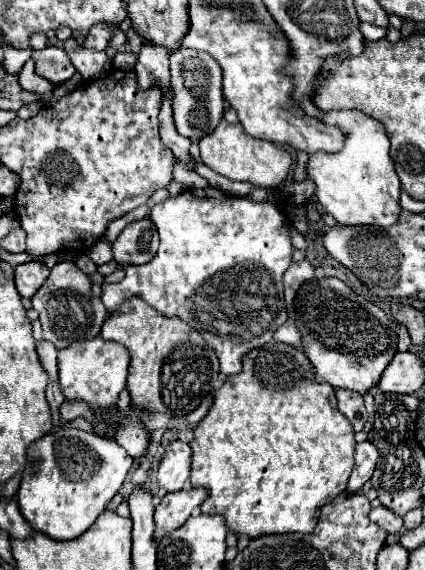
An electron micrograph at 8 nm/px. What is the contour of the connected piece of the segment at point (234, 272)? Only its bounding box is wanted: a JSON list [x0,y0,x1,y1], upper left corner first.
[102,187,292,375]

